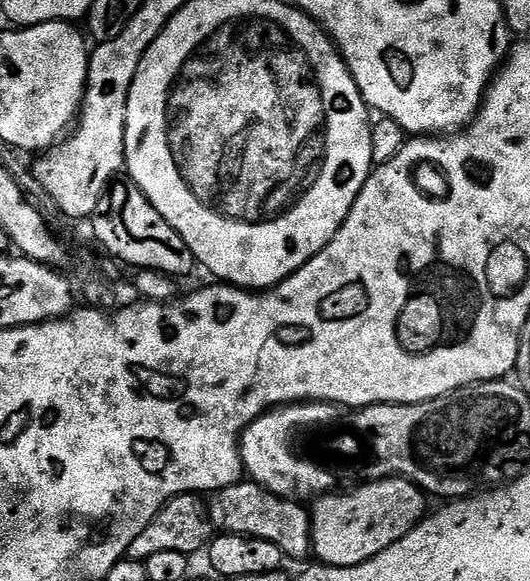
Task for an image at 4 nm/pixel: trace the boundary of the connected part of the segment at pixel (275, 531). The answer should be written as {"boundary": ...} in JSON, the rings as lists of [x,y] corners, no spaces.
{"boundary":[[[240,482],[214,493],[209,500],[209,515],[212,525],[220,533],[273,542],[273,546],[280,548],[288,561],[303,560],[312,555],[308,509],[294,499],[267,492],[254,482]]]}

